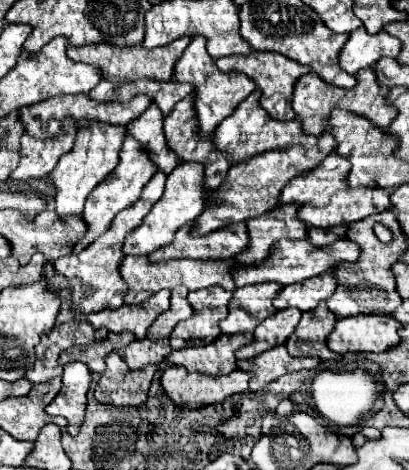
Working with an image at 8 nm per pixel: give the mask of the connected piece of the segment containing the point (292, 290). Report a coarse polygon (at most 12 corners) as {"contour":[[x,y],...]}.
{"contour":[[331,274],[287,284],[273,300],[277,310],[317,308],[337,288]]}

